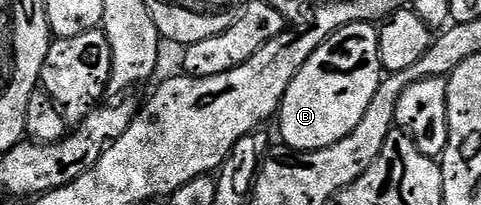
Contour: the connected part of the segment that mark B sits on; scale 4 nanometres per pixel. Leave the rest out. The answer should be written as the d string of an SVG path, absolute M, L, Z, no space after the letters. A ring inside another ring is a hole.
M371 22L346 24L334 32L302 64L302 68L290 80L286 96L280 102L280 138L289 151L321 150L338 144L358 128L374 92L382 81L380 64L380 31Z

